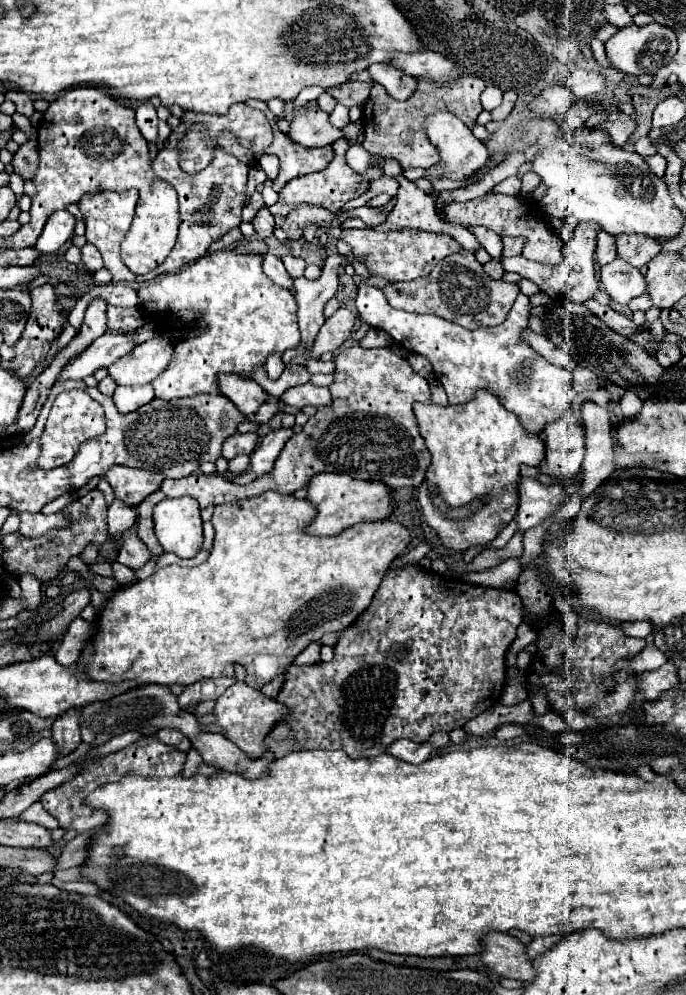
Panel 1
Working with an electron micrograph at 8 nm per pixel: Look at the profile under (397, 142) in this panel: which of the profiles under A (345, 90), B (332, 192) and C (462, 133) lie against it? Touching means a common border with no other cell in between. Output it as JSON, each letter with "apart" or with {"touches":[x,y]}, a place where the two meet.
{"A":{"touches":[369,95]},"B":{"touches":[363,180]},"C":{"touches":[428,137]}}

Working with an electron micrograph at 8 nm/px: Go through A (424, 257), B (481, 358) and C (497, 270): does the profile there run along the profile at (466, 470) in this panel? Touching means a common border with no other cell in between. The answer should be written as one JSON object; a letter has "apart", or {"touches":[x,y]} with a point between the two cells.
{"A":"apart","B":{"touches":[500,404]},"C":"apart"}

